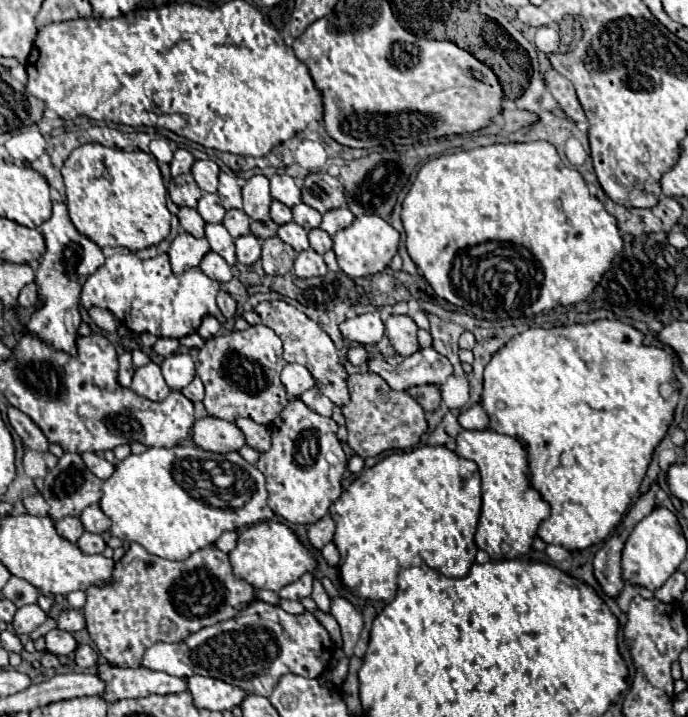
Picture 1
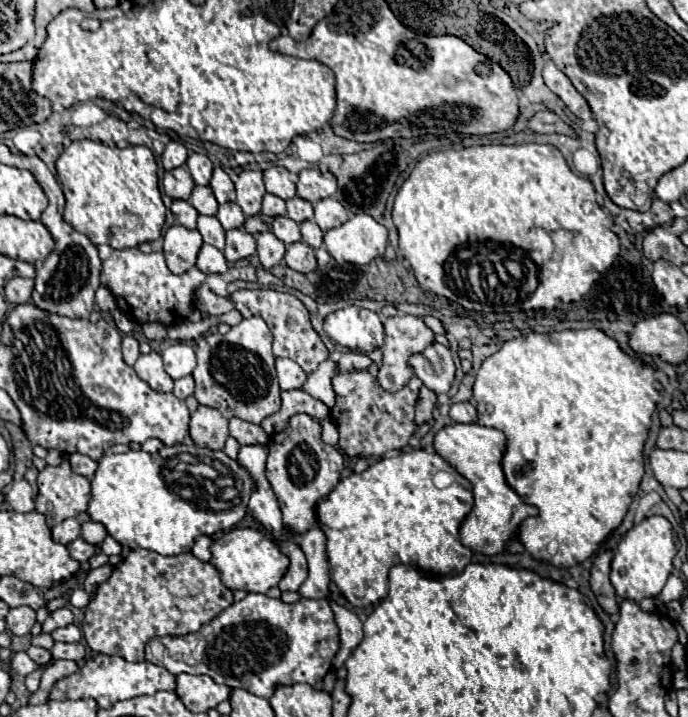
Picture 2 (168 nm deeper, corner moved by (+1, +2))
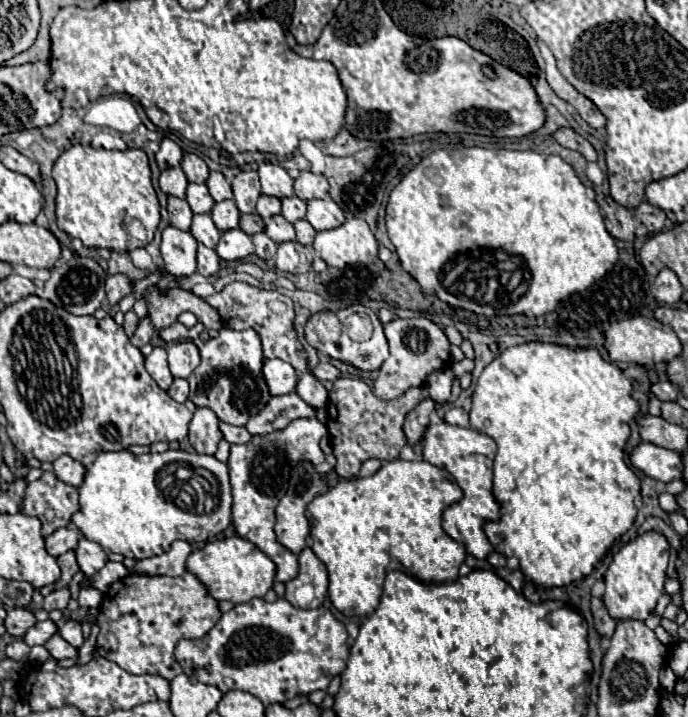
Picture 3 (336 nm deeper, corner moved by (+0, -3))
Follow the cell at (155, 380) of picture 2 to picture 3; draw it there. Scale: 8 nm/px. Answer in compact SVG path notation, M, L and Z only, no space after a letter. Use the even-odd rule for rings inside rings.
M156 346L150 356L146 356L146 370L148 374L158 382L162 390L168 390L172 384L172 374L168 370L168 360L166 360L166 350Z

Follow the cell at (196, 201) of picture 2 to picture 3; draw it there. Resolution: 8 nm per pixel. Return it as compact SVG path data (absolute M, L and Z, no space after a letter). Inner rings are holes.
M188 184L186 202L190 204L194 214L208 214L212 210L212 206L214 206L214 200L208 194L206 184Z

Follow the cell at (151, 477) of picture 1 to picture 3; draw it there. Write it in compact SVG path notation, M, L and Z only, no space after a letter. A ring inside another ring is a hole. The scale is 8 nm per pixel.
M128 450L100 452L96 462L86 468L78 492L80 510L70 518L72 524L84 534L84 538L126 558L130 558L130 552L136 560L162 554L178 539L189 543L208 542L230 526L232 494L228 468L214 456L186 450L138 456ZM182 464L192 464L192 476L186 480L176 478L176 470L172 470L172 466ZM200 468L212 474L210 482L204 476L198 476L196 470Z

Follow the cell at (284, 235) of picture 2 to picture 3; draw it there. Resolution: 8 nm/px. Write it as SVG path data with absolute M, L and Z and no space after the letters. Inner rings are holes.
M272 216L272 218L266 218L266 230L264 230L276 244L280 242L288 242L288 240L294 240L296 234L294 234L294 226L284 218L284 216Z

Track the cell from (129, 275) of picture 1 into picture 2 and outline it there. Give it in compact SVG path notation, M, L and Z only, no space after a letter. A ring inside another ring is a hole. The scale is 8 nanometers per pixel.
M139 249L113 251L111 257L103 261L101 271L101 285L113 293L121 313L139 325L161 323L165 327L173 327L187 321L195 307L195 291L201 287L201 283L205 283L205 279L207 275L197 267L191 267L181 275L173 275L165 265L163 253L145 255Z

